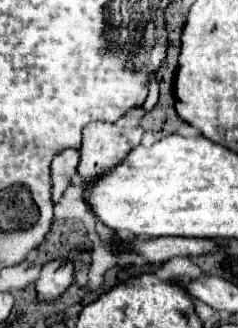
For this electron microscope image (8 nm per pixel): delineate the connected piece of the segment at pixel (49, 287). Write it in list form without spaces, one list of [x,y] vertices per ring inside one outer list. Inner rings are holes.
[[[61,260],[47,262],[41,268],[39,280],[35,284],[37,298],[41,302],[55,302],[67,290],[67,286],[71,282],[73,282],[73,266],[71,264],[65,264]]]

